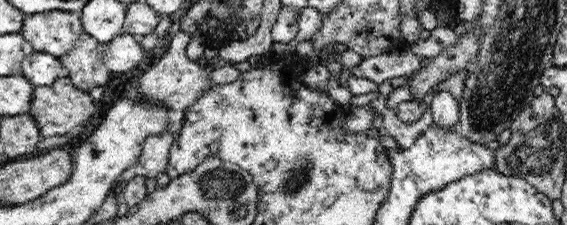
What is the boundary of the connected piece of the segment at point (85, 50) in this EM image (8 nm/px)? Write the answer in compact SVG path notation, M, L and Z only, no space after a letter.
M83 33L72 50L59 58L77 89L88 92L90 88L103 86L112 78L111 71L103 64L102 49L103 46L92 36Z

